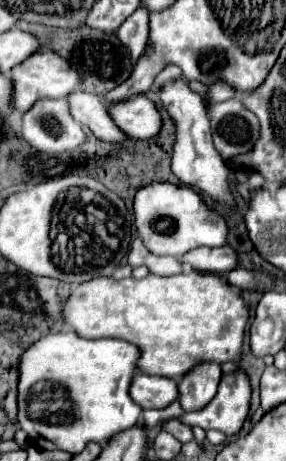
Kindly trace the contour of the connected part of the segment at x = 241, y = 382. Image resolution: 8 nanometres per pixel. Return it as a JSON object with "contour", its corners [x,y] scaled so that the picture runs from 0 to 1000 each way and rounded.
{"contour":[[[832,798],[818,807],[776,811],[776,824],[762,833],[762,850],[755,859],[706,885],[706,889],[678,889],[678,894],[643,894],[629,902],[629,911],[671,911],[671,924],[699,924],[706,933],[769,933],[790,946],[818,946],[846,933],[867,894],[874,894],[874,868],[881,868],[881,842],[874,842],[874,820],[867,807]]]}

